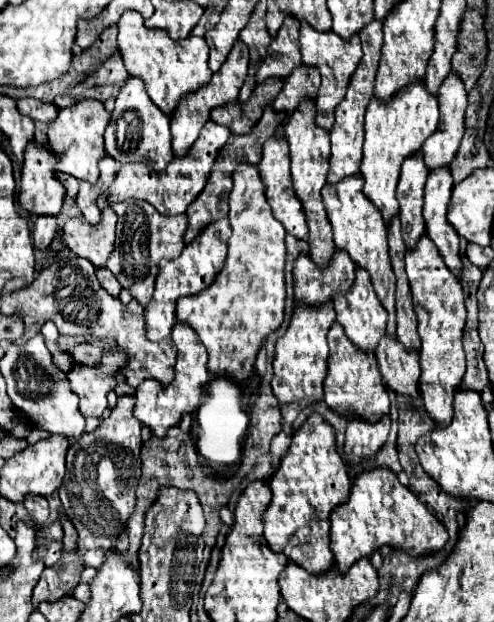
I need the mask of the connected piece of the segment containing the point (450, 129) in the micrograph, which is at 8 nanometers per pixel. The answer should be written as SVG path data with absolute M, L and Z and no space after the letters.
M451 72L445 78L443 86L439 88L441 122L437 132L427 138L421 150L427 170L449 166L457 156L461 138L465 134L465 108L467 108L467 94L461 84L463 82Z

